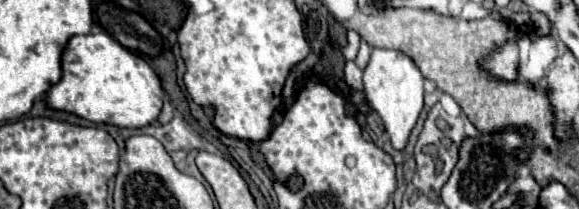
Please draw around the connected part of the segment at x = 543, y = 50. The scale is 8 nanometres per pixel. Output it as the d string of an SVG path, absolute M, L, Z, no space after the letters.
M554 34L534 40L532 48L530 48L528 64L518 68L518 78L532 82L532 84L538 84L546 76L550 64L556 60L556 56L558 56L558 48L556 48Z

